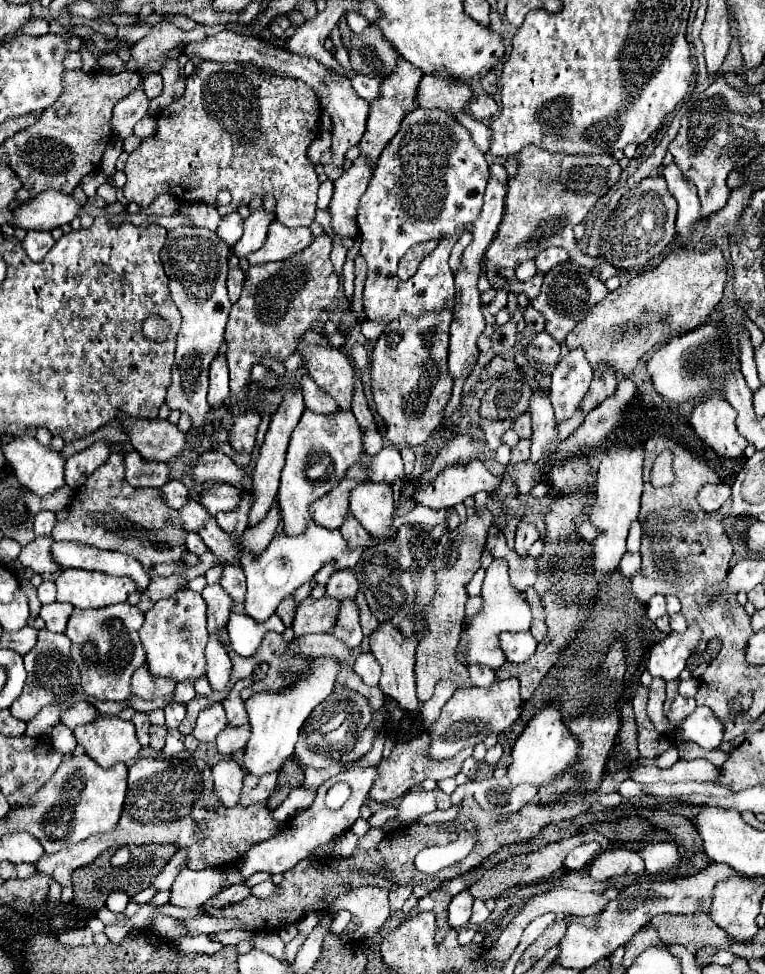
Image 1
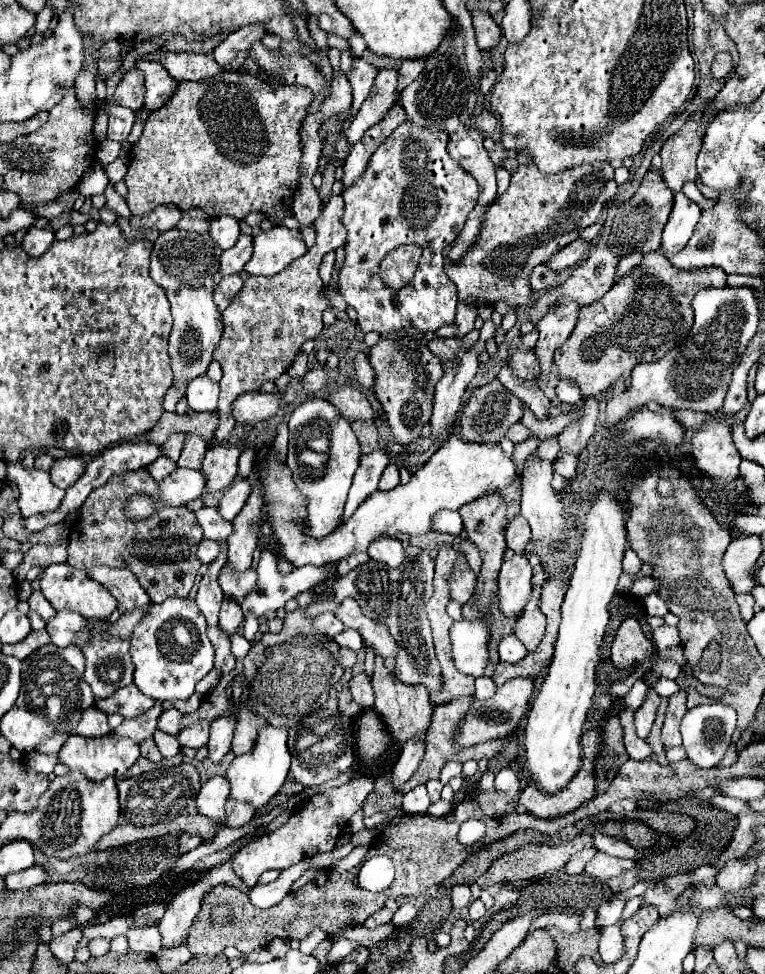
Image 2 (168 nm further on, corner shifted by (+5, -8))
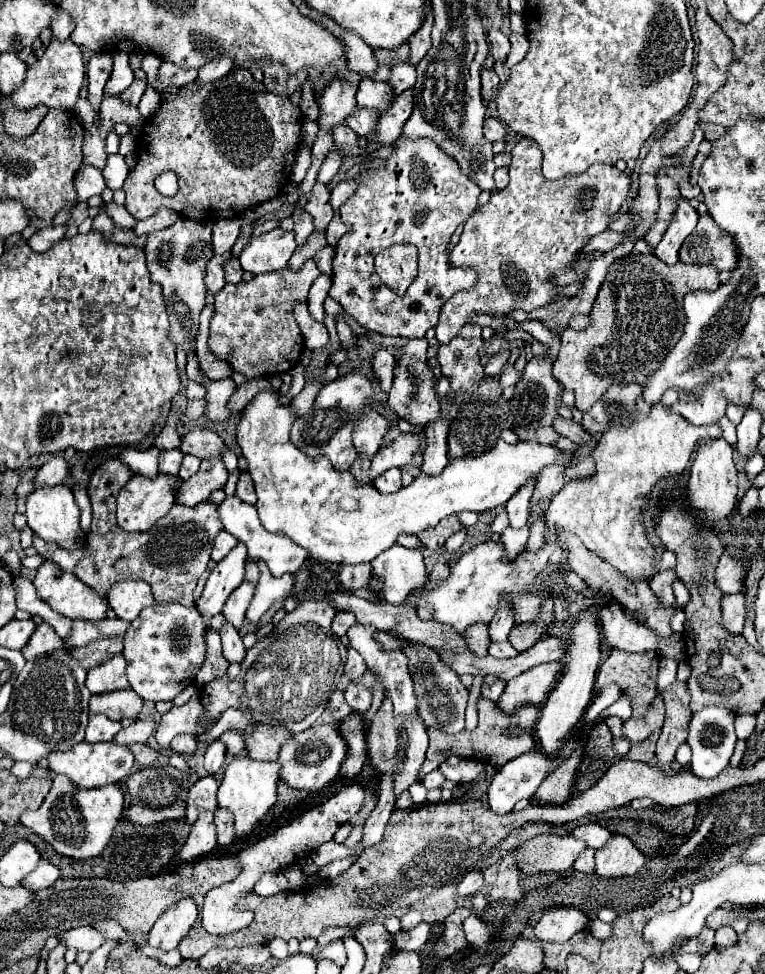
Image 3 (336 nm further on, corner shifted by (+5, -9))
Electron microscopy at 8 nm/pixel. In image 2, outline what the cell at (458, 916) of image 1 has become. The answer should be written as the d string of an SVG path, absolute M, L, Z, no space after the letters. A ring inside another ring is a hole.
M454 886L452 888L452 908L456 912L460 912L468 904L470 904L470 888L468 886Z

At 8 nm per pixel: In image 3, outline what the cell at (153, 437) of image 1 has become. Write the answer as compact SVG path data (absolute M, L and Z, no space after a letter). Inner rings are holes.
M192 429L184 435L180 451L188 453L188 455L196 455L200 459L208 459L208 457L222 457L226 445L224 441L214 433L214 431L206 431L206 429Z

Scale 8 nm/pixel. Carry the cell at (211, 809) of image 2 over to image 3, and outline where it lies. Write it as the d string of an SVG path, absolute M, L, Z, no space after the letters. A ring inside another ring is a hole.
M212 811L200 813L200 817L196 819L196 823L190 829L186 843L182 845L180 853L176 855L178 861L190 861L204 853L210 853L216 847L216 827L214 827L212 819L214 819Z

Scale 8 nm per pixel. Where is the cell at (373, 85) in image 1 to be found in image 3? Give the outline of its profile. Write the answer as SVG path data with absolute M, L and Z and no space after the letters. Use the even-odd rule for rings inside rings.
M404 63L404 65L392 67L390 83L394 87L394 95L400 95L402 91L414 87L414 83L416 83L416 69L414 69L414 65Z

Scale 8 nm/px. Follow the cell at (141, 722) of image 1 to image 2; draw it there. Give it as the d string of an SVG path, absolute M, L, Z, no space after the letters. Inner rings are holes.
M156 702L148 712L144 712L144 716L136 716L136 718L126 718L118 728L116 734L120 736L128 736L132 738L136 744L144 742L146 738L152 738L154 730L156 730L156 720L162 714L162 702Z

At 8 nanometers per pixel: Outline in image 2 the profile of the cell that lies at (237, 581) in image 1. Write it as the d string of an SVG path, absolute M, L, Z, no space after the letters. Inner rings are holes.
M224 596L222 600L222 610L220 610L220 628L230 636L236 630L240 630L240 622L242 622L242 608L236 600Z

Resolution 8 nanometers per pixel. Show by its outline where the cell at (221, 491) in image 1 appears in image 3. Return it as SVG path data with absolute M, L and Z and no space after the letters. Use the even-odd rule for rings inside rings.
M242 471L240 479L238 479L238 487L236 487L236 495L246 501L246 503L256 503L256 491L254 491L254 481L250 477L250 473Z

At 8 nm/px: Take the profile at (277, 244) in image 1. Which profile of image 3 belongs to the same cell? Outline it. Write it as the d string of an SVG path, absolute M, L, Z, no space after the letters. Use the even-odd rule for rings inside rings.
M276 227L260 237L252 237L238 259L244 271L258 275L286 269L286 263L294 251L296 251L294 233Z

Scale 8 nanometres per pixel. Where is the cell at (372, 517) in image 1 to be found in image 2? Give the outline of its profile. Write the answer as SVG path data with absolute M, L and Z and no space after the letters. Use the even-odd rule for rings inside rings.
M388 536L376 538L376 542L370 544L368 554L370 554L370 558L374 558L374 560L378 560L378 562L384 562L384 564L388 564L388 566L392 566L392 568L400 566L402 560L406 558L406 552L404 552L400 540L388 538Z

